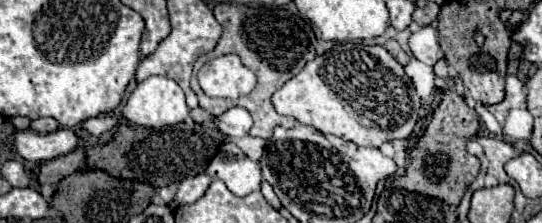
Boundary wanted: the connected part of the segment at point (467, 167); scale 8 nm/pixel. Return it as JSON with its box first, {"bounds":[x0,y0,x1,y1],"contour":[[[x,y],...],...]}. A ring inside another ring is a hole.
{"bounds":[393,78,479,206],"contour":[[[437,78],[435,84],[441,90],[445,90],[445,96],[443,96],[441,104],[435,108],[433,118],[431,118],[425,134],[421,136],[417,146],[411,150],[411,154],[409,154],[411,164],[409,164],[405,176],[395,178],[393,186],[405,188],[405,190],[411,190],[411,192],[419,192],[419,194],[427,194],[431,198],[437,198],[437,200],[443,200],[451,206],[457,206],[461,202],[467,186],[475,180],[475,176],[479,172],[479,160],[465,150],[467,140],[479,128],[479,116],[463,100],[463,96],[459,96],[455,92],[453,80],[441,82],[441,78]]]}

